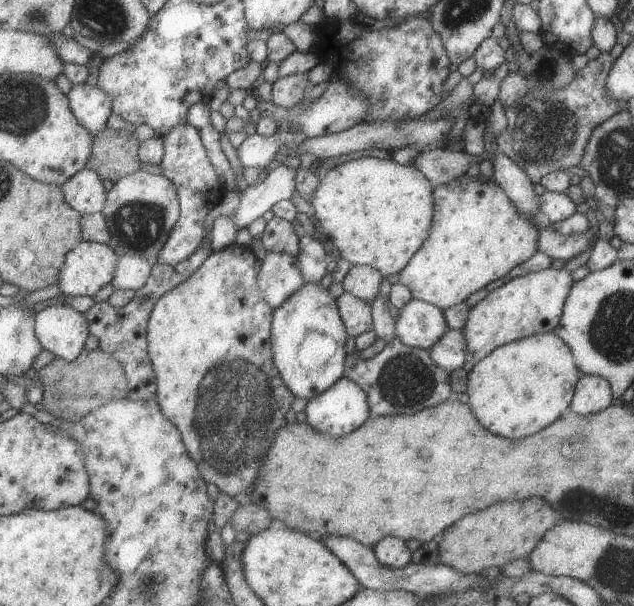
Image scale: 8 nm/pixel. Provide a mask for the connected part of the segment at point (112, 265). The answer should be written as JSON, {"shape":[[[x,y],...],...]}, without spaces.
{"shape":[[[82,242],[69,251],[59,279],[60,293],[66,296],[93,296],[117,276],[119,255],[113,247]]]}

